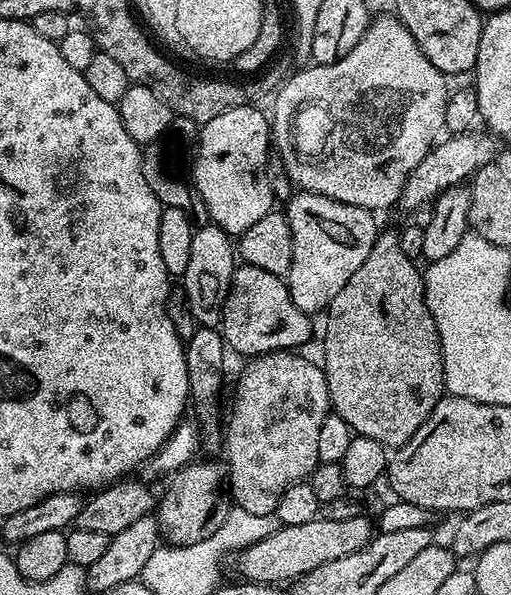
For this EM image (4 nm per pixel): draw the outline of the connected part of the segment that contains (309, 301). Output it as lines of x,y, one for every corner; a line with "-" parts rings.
295,193
295,198
284,213
292,232
292,264
284,276
290,289
292,304
311,316
321,315
332,304
332,296
352,280
356,268
364,264
372,244
377,240
380,226
374,223
375,215
359,206
349,206
328,196

